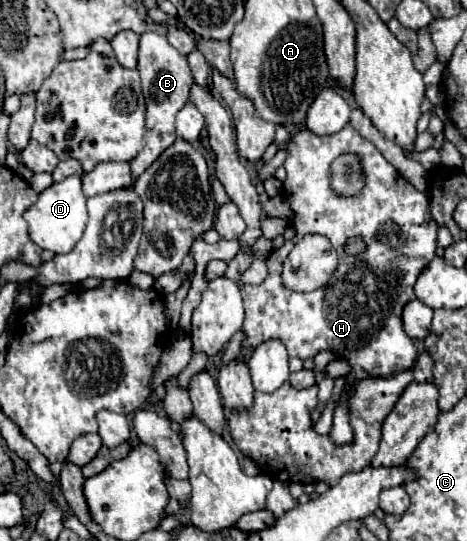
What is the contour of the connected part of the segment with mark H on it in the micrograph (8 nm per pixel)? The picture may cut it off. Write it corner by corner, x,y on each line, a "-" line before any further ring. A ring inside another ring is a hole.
350,124
328,136
316,136
304,128
292,136
286,150
288,158
284,168
288,176
284,180
284,198
294,212
290,224
296,228
296,236
286,240
282,248
276,248
266,258
270,274
260,286
240,286
246,308
244,348
256,348
266,340
276,338
286,346
288,356
300,360
314,358
322,350
330,350
338,360
346,360
350,372
344,376
346,386
334,408
330,430
332,442
342,446
350,444
354,438
348,416
348,400
354,392
354,384
372,376
390,378
398,372
410,370
416,362
416,346
402,328
402,308
414,300
416,278
436,256
438,224
430,216
426,194
416,190
406,178
400,178
380,150
362,138
-
342,152
360,154
362,164
366,166
366,186
356,198
338,196
330,188
330,162
322,162
322,156
340,156
-
314,232
328,236
340,256
334,280
314,292
288,290
280,278
284,256
306,234
-
352,236
360,236
368,244
364,254
350,256
344,252
344,244
-
388,244
392,244
392,248
-
358,264
362,264
366,272
360,274
356,270

